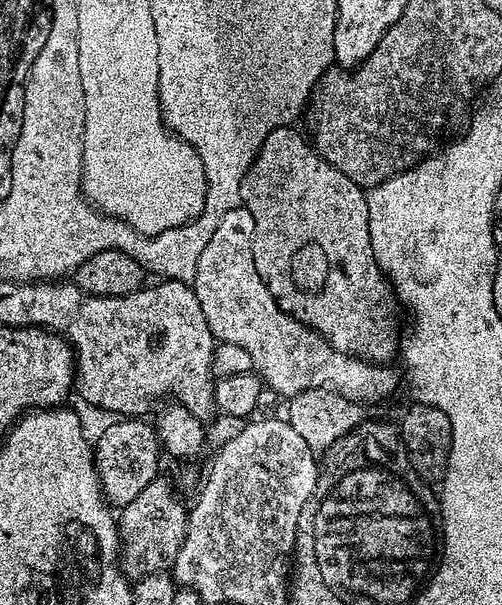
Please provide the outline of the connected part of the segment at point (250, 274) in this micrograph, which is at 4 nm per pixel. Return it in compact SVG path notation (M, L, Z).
M239 206L228 210L228 214L220 218L216 230L212 230L204 254L200 254L192 287L215 341L248 350L248 358L254 363L253 371L278 398L322 389L358 402L377 400L390 392L392 367L379 370L372 362L347 360L345 354L333 348L319 332L280 310L276 298L272 298L256 270L252 254L255 230L256 222L247 208Z

